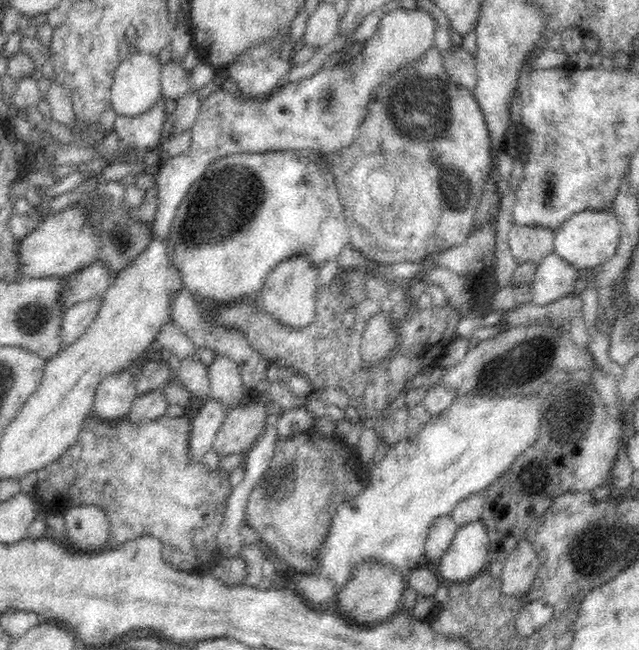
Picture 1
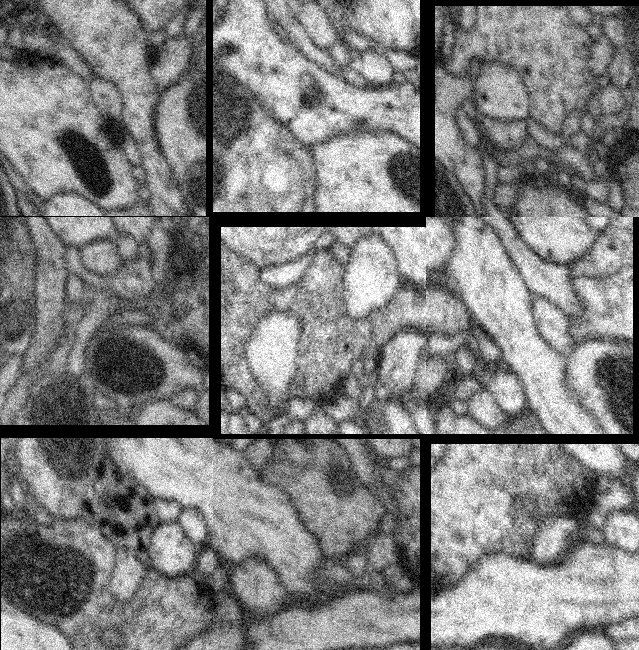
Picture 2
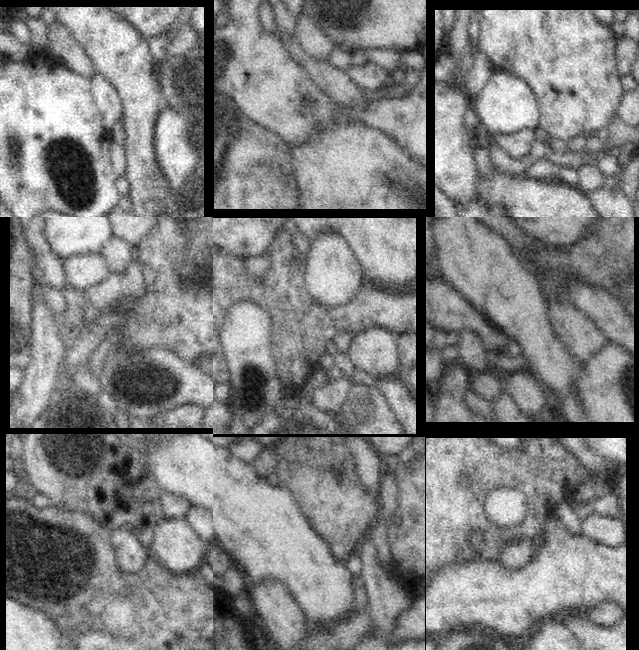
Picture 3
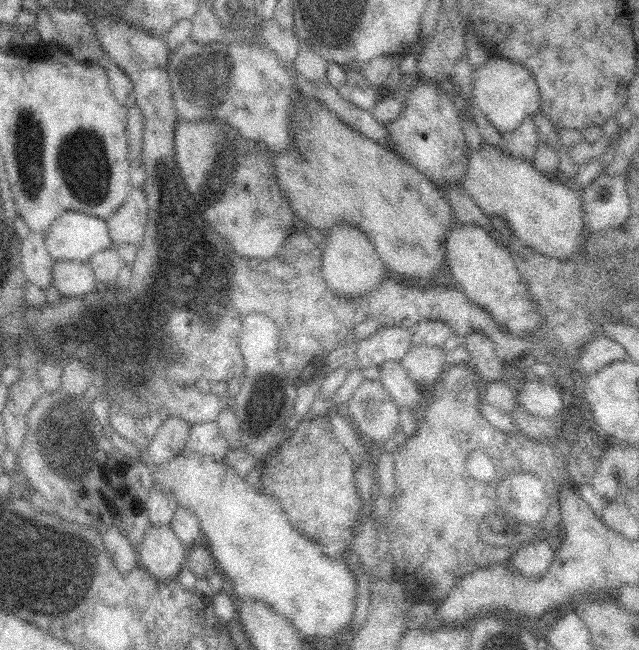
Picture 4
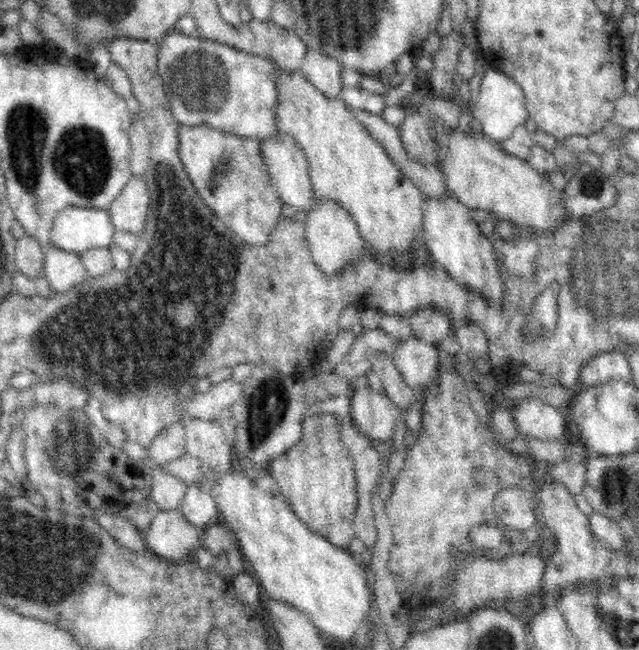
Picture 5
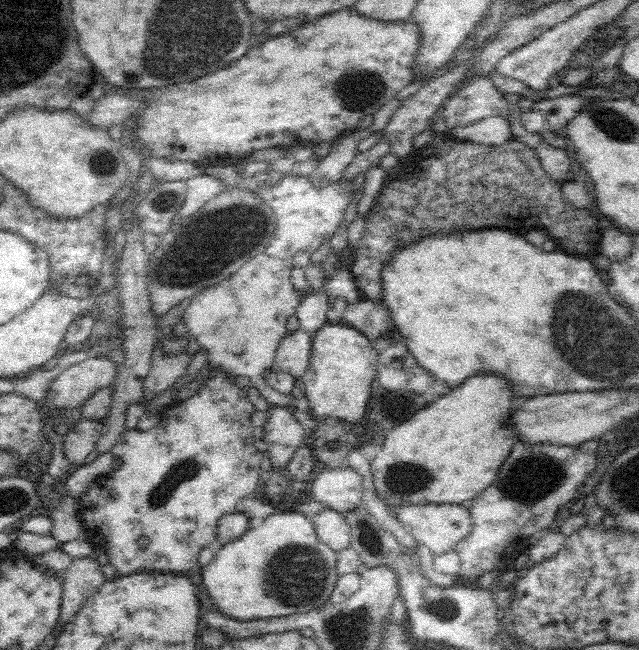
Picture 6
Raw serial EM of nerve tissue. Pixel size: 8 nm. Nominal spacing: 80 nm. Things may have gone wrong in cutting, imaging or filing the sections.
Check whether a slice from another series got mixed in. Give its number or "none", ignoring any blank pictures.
6

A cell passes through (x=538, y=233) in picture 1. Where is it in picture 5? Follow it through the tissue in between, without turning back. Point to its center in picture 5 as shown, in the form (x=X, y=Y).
(x=130, y=213)

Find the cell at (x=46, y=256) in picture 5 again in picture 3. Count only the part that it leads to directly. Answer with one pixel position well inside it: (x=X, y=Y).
(x=83, y=271)

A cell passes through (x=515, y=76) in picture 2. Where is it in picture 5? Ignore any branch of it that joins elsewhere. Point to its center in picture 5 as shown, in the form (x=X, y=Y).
(x=502, y=108)

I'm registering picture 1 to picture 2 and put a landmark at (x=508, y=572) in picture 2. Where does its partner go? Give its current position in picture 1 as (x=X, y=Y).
(x=134, y=562)

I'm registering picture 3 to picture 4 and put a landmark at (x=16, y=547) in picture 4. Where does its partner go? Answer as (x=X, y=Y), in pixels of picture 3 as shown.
(x=18, y=539)

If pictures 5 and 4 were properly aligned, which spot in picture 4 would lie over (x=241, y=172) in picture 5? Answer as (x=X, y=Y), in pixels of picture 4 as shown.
(x=242, y=180)

